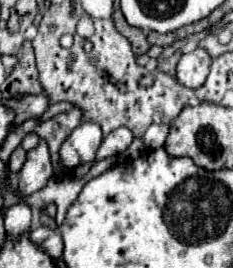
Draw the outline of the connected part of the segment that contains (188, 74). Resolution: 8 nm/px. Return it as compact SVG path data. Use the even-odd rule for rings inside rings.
M196 48L190 54L182 54L178 66L176 66L176 80L178 84L186 88L200 88L208 76L210 70L210 54L204 48Z

